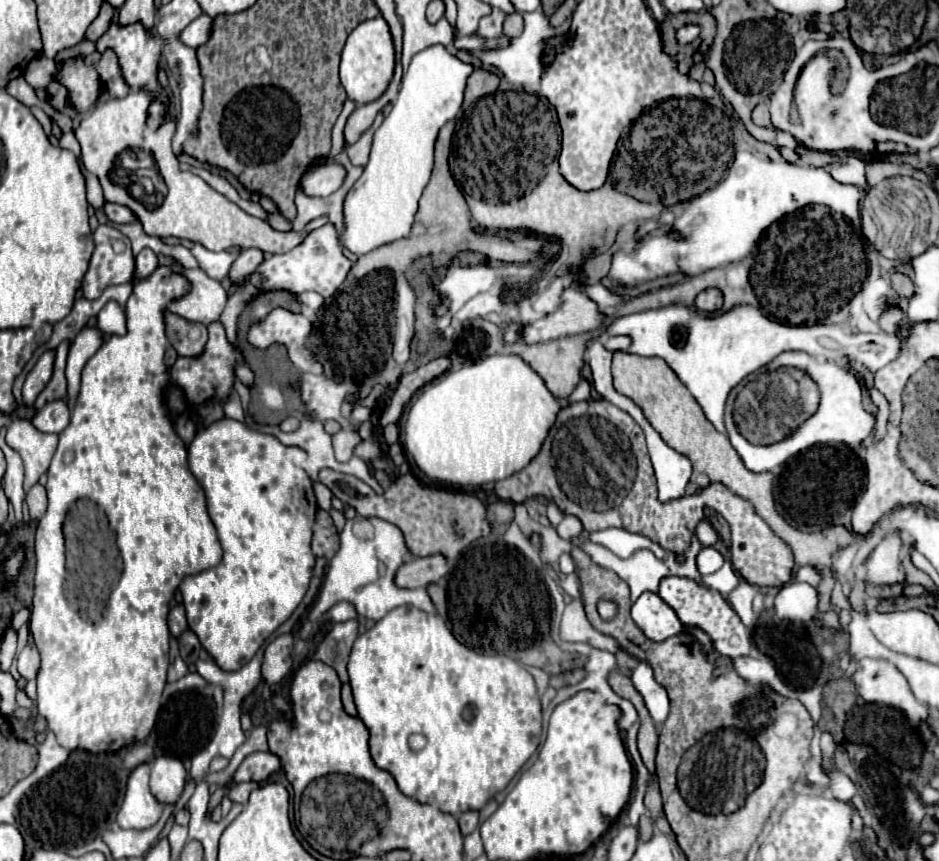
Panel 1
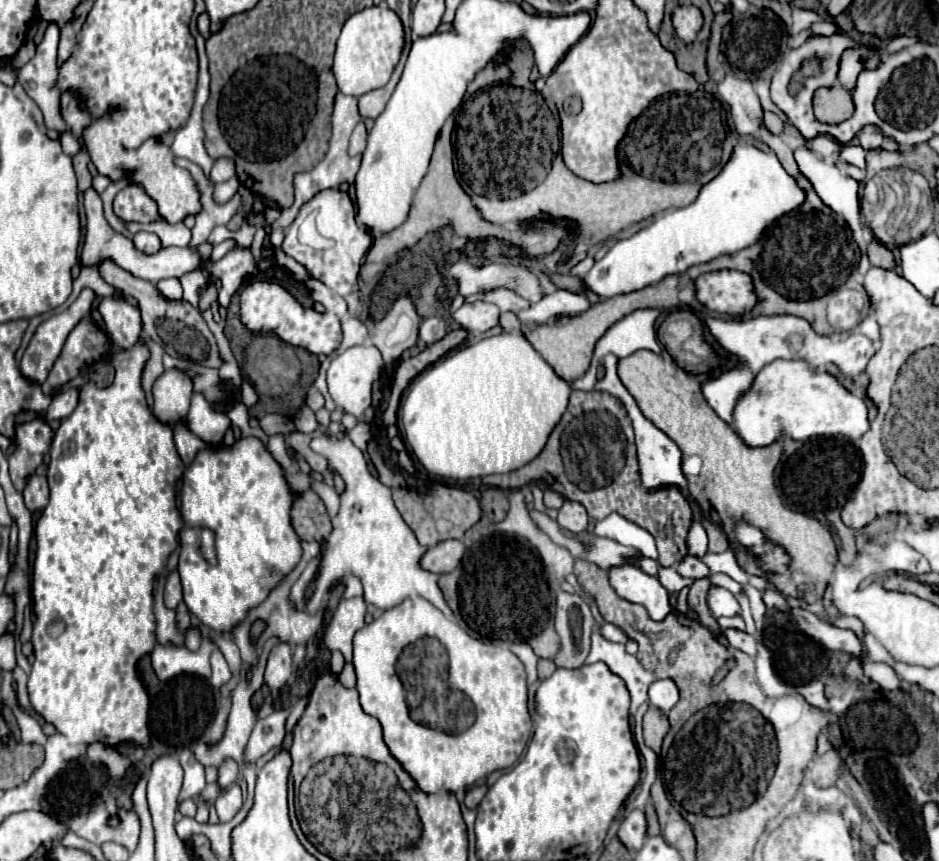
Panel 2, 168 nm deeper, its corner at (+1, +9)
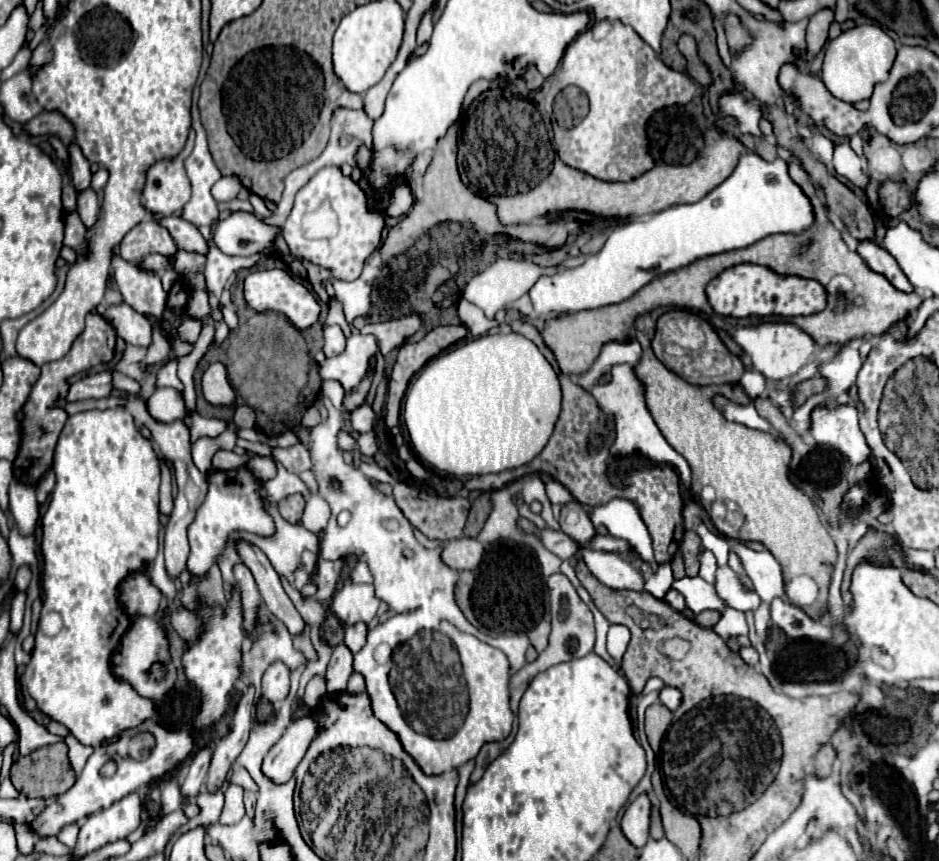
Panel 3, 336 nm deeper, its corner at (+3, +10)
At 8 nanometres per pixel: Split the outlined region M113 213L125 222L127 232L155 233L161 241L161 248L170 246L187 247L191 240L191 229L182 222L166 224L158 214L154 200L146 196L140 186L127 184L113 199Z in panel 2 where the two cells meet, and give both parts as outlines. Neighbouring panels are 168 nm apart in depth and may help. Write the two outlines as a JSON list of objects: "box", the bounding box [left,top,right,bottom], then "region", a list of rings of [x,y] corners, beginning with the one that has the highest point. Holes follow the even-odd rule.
[{"box":[113,184,159,223],"region":[[[127,184],[113,199],[113,213],[124,222],[150,223],[159,221],[154,200],[146,196],[140,186]]]},{"box":[125,221,191,248],"region":[[[152,221],[150,223],[125,222],[127,232],[136,235],[138,232],[155,233],[161,241],[161,248],[170,246],[187,247],[191,240],[191,229],[182,222],[177,225],[166,224],[165,221]]]}]

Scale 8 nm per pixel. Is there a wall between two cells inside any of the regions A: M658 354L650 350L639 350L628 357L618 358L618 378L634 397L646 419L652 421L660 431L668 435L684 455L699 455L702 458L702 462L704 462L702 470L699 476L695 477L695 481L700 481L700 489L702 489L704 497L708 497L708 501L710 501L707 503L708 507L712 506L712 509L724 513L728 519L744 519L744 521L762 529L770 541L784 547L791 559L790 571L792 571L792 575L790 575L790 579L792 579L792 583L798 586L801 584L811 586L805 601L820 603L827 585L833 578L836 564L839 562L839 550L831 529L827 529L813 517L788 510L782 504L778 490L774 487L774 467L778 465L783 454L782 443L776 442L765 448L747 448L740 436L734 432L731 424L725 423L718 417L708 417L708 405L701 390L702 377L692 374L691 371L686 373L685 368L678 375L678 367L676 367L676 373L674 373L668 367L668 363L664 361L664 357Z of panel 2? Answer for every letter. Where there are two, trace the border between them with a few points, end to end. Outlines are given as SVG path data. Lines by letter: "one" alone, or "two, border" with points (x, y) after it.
A: one

